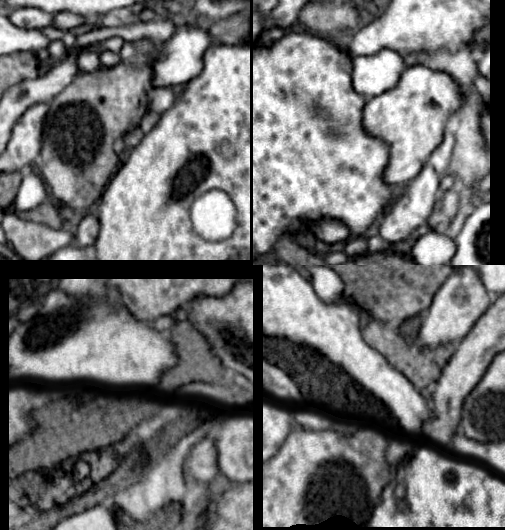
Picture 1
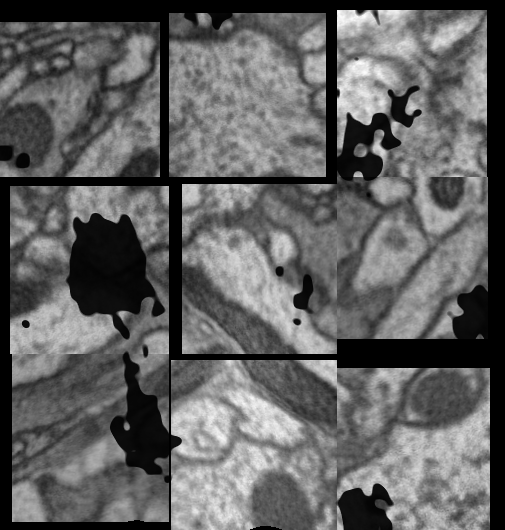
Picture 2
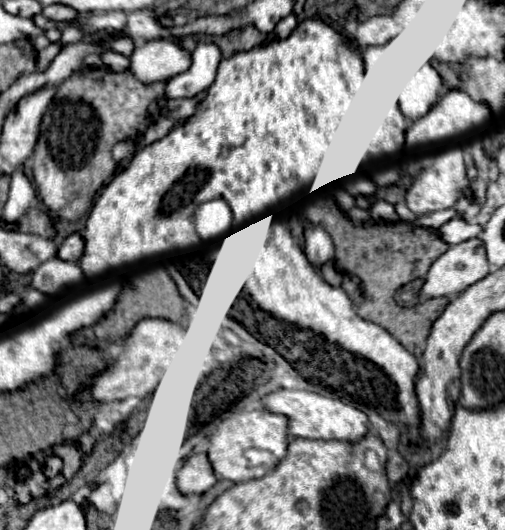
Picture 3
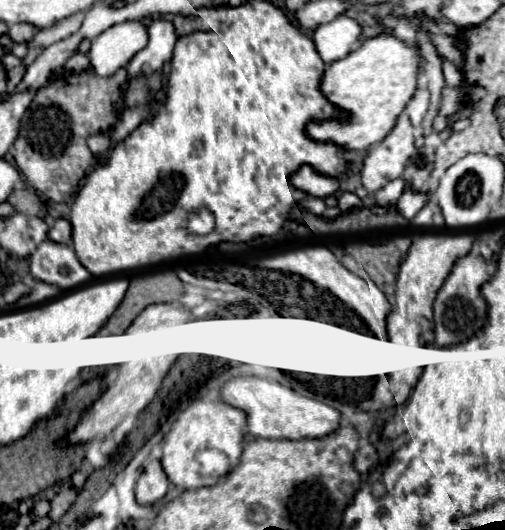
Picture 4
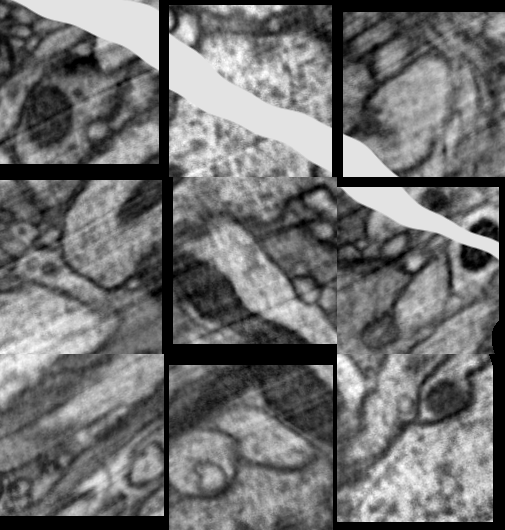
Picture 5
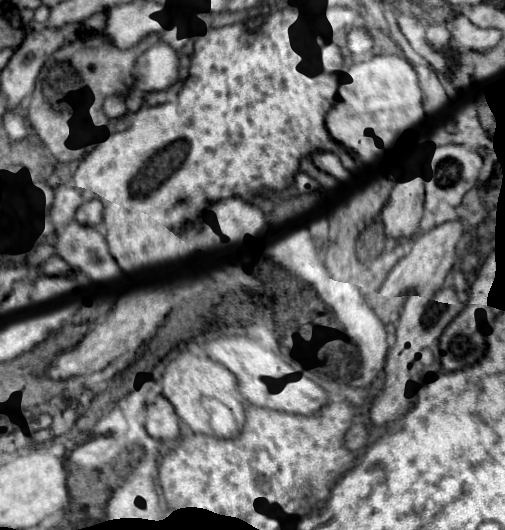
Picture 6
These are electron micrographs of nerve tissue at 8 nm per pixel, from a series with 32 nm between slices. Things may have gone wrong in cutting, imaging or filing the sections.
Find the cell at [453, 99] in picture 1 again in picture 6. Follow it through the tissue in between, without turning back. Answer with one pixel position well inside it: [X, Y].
[377, 117]

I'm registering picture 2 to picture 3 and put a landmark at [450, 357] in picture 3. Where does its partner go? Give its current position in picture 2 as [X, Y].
[394, 387]

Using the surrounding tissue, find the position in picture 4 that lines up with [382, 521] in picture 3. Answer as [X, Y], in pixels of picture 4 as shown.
[352, 511]

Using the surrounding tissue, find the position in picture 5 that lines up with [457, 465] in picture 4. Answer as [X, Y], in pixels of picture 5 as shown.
[433, 507]

